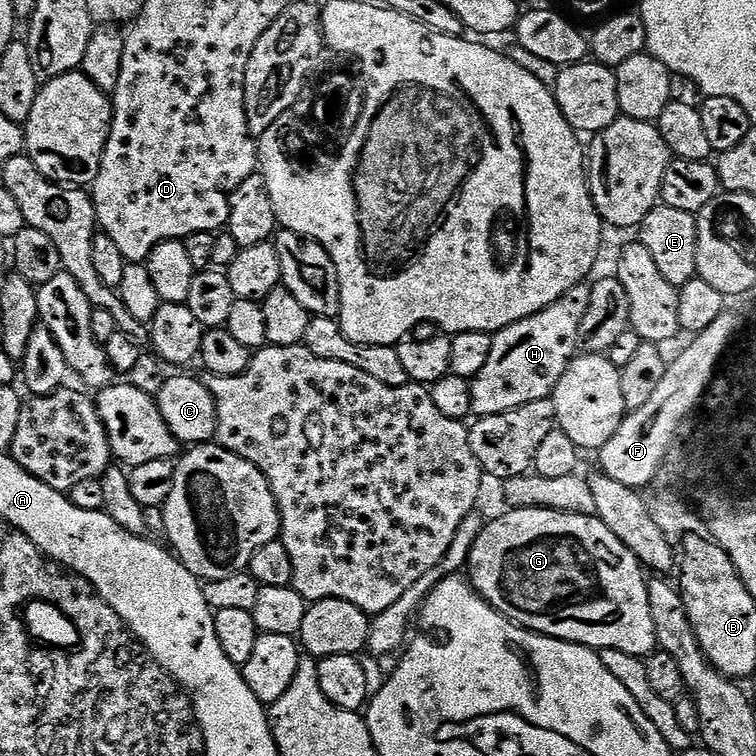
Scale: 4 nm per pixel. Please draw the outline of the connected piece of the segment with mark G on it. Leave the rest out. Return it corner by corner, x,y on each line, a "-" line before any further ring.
548,508
504,510
497,520
489,519
478,534
468,555
466,576
489,606
532,632
571,644
585,644
593,650
622,650
622,654
641,658
657,651
645,569
597,515
583,516

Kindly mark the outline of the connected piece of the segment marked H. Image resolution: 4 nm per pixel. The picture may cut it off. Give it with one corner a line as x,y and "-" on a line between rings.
592,284
574,286
558,302
546,306
530,318
522,318
495,333
490,346
490,359
482,366
482,374
472,381
472,411
477,417
502,414
530,402
549,399
558,386
558,378
576,359
580,346
580,327
586,310
590,310

